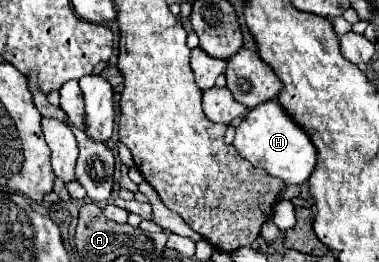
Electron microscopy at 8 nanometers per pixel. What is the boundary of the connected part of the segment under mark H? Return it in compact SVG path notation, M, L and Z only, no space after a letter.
M269 100L249 110L247 118L237 126L233 146L253 166L261 166L285 184L303 184L317 166L317 148L311 142L309 134L275 100Z

